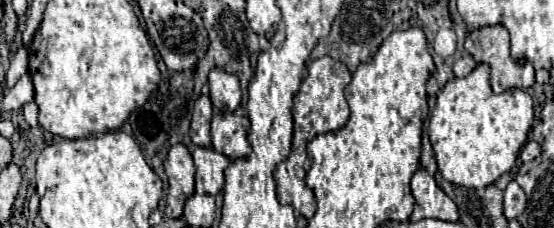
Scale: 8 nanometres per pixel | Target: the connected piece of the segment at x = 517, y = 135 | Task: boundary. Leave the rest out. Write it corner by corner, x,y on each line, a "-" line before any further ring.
478,64
468,76
448,80
430,116
428,136
438,160
438,168
448,182
484,188
494,184
500,174
510,172
520,148
528,140
534,110
532,98
522,88
494,94
490,86
490,66

